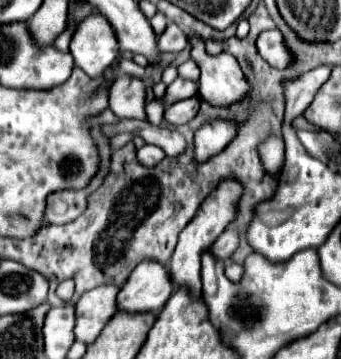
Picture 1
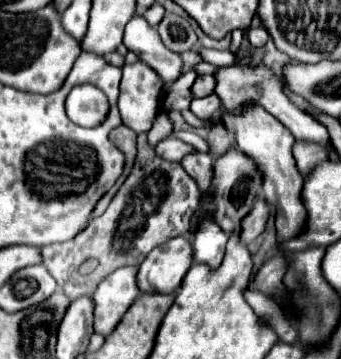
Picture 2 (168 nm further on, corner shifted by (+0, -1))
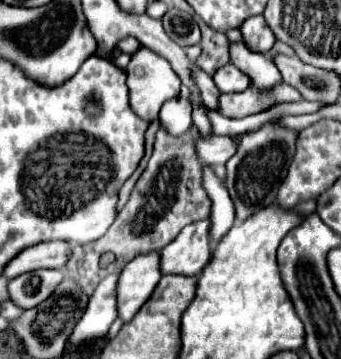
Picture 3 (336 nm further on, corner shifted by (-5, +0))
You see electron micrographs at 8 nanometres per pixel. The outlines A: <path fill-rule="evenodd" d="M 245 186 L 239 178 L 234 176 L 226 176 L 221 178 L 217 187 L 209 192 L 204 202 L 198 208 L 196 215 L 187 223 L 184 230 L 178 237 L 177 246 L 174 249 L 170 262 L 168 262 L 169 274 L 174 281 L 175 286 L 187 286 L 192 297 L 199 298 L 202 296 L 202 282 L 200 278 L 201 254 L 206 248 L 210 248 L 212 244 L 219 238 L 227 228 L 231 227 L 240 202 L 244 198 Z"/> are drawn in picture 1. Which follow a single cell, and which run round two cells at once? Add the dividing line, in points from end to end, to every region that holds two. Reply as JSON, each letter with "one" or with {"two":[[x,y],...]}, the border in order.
{"A":"one"}

